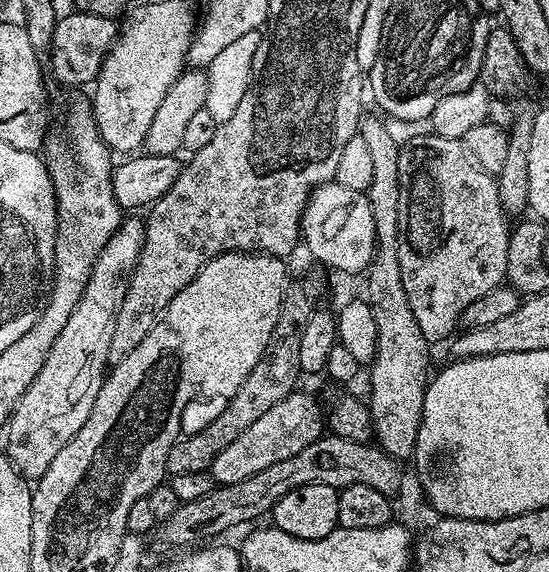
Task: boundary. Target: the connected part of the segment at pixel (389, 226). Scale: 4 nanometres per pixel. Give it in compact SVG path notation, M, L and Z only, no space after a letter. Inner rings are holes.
M371 114L364 115L363 119L359 121L358 136L365 138L365 143L369 149L369 162L373 166L373 178L371 184L366 190L367 201L369 208L373 210L373 226L375 227L375 253L371 259L371 264L367 267L365 279L367 279L367 293L365 299L367 304L373 310L373 318L377 322L377 354L371 360L369 371L371 371L371 400L369 399L369 407L371 409L371 431L373 433L373 440L378 447L382 448L389 456L394 456L396 460L406 461L407 456L410 457L415 450L415 443L417 442L417 434L421 426L421 418L423 417L423 399L425 398L425 390L429 383L429 371L427 367L431 364L431 348L432 345L425 338L425 334L421 334L421 326L417 326L417 318L413 318L413 310L409 307L409 298L405 298L405 286L401 282L401 258L399 257L399 223L397 222L397 214L401 214L401 182L399 181L399 149L400 145L393 142L393 138L389 134L389 130L385 130L383 120L380 117L371 116Z

